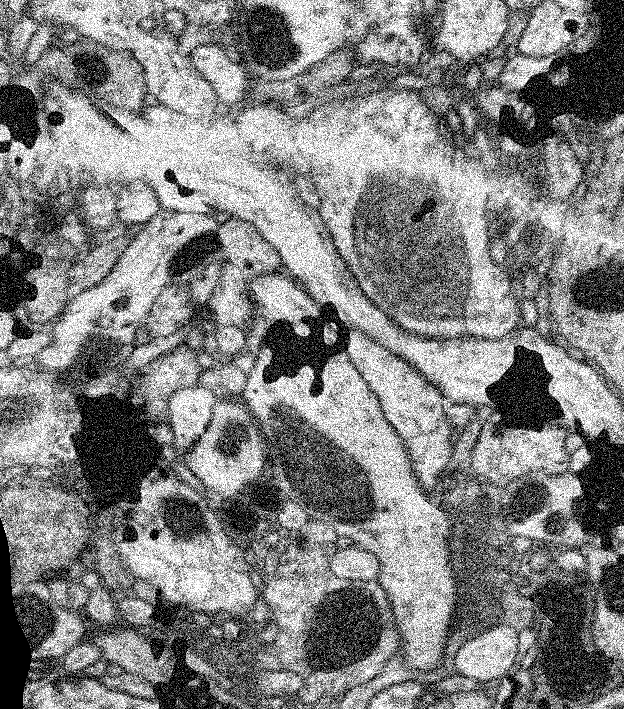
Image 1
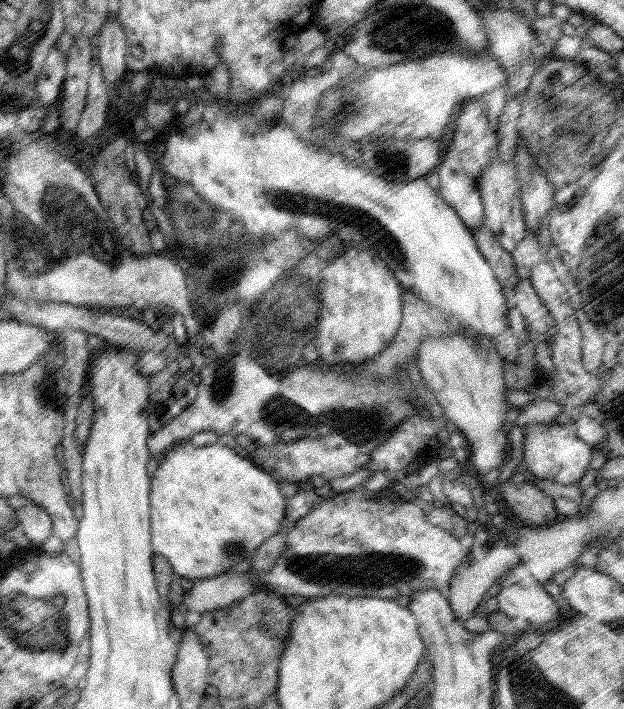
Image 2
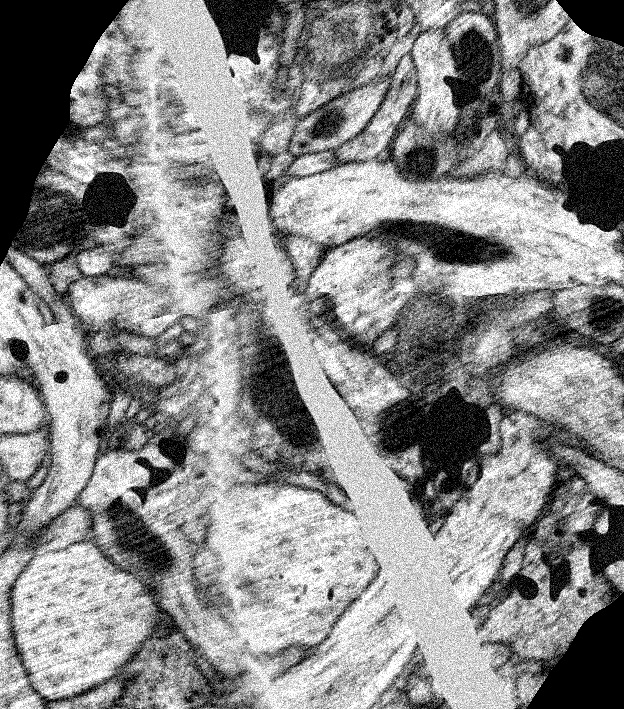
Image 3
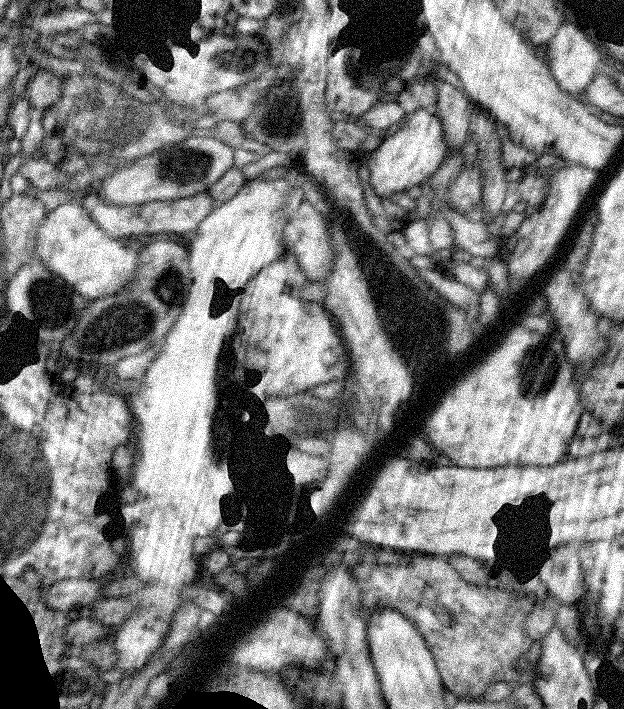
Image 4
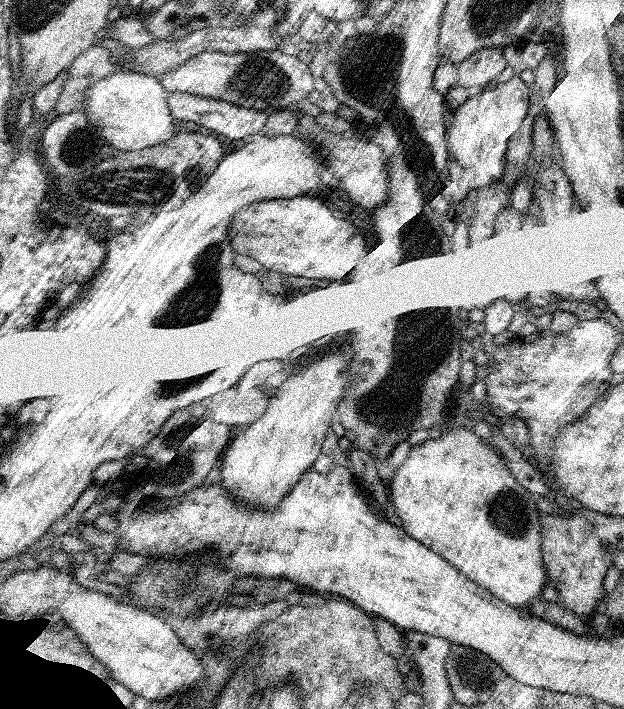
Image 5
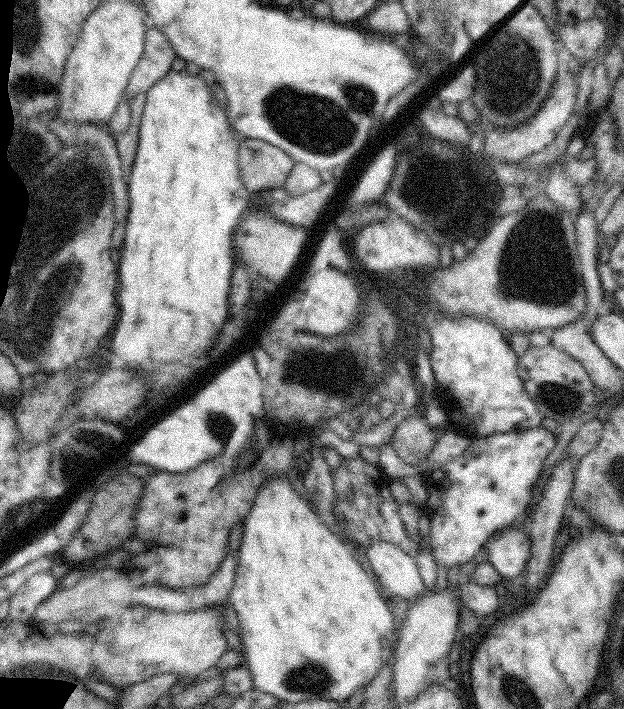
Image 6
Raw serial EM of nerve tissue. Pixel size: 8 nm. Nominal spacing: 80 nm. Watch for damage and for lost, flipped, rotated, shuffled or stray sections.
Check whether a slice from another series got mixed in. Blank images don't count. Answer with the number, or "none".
1

